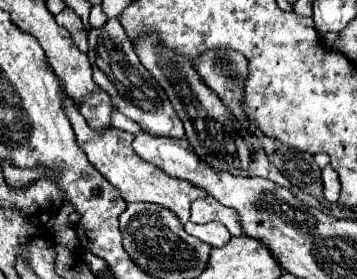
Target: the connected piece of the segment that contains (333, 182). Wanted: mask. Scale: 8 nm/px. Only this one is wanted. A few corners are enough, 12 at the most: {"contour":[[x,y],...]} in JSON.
{"contour":[[327,165],[321,173],[325,201],[339,199],[339,179]]}

